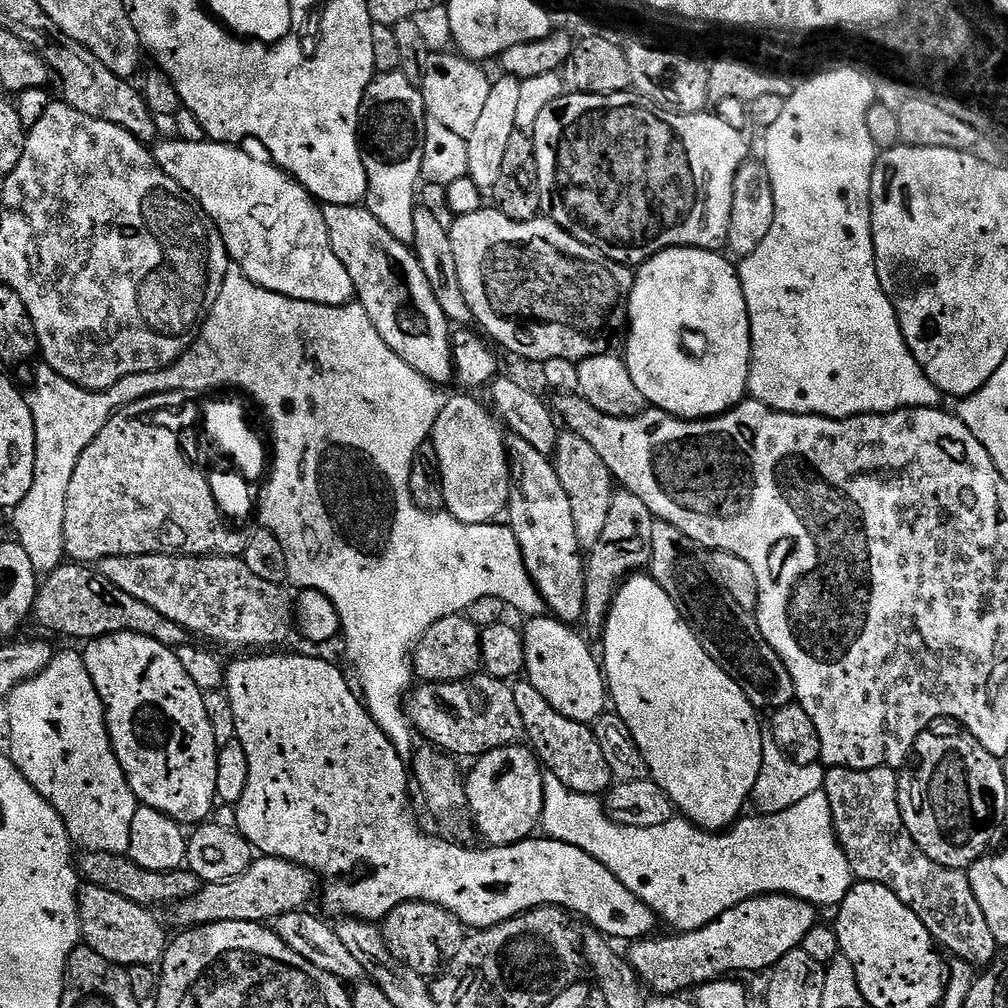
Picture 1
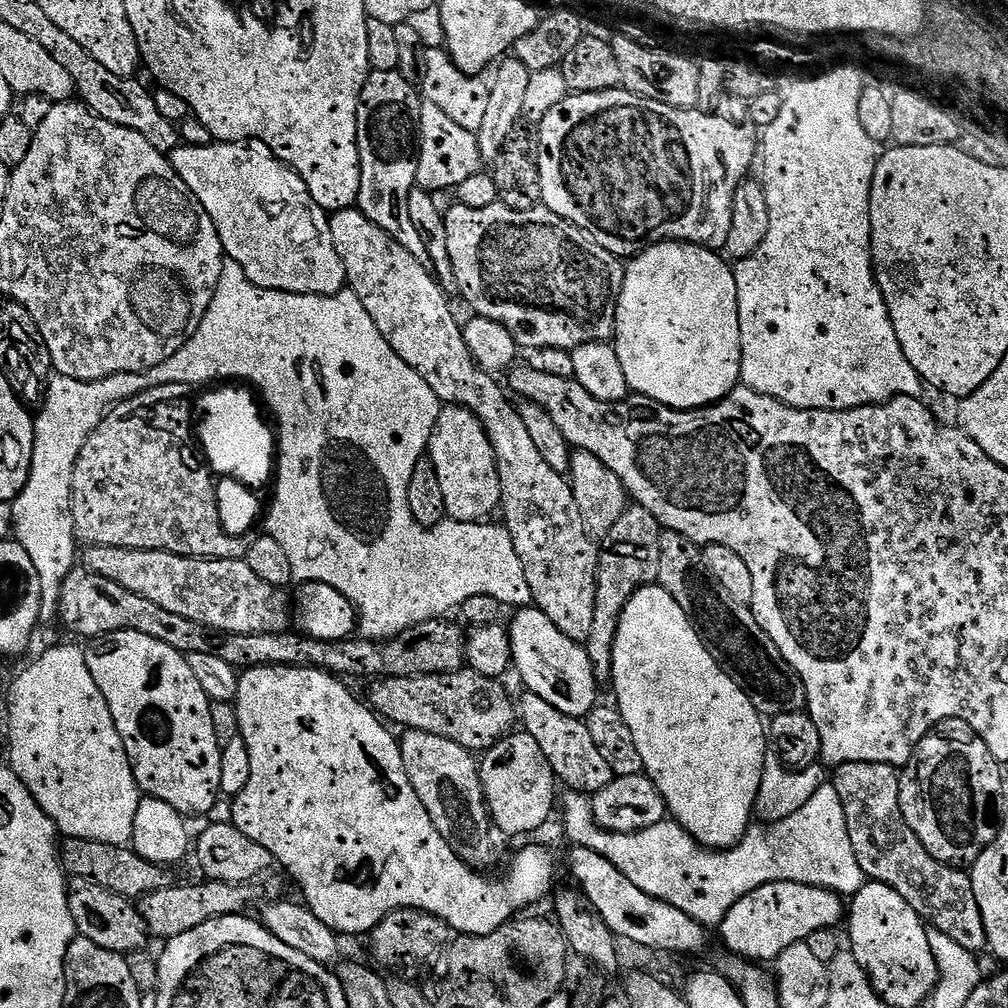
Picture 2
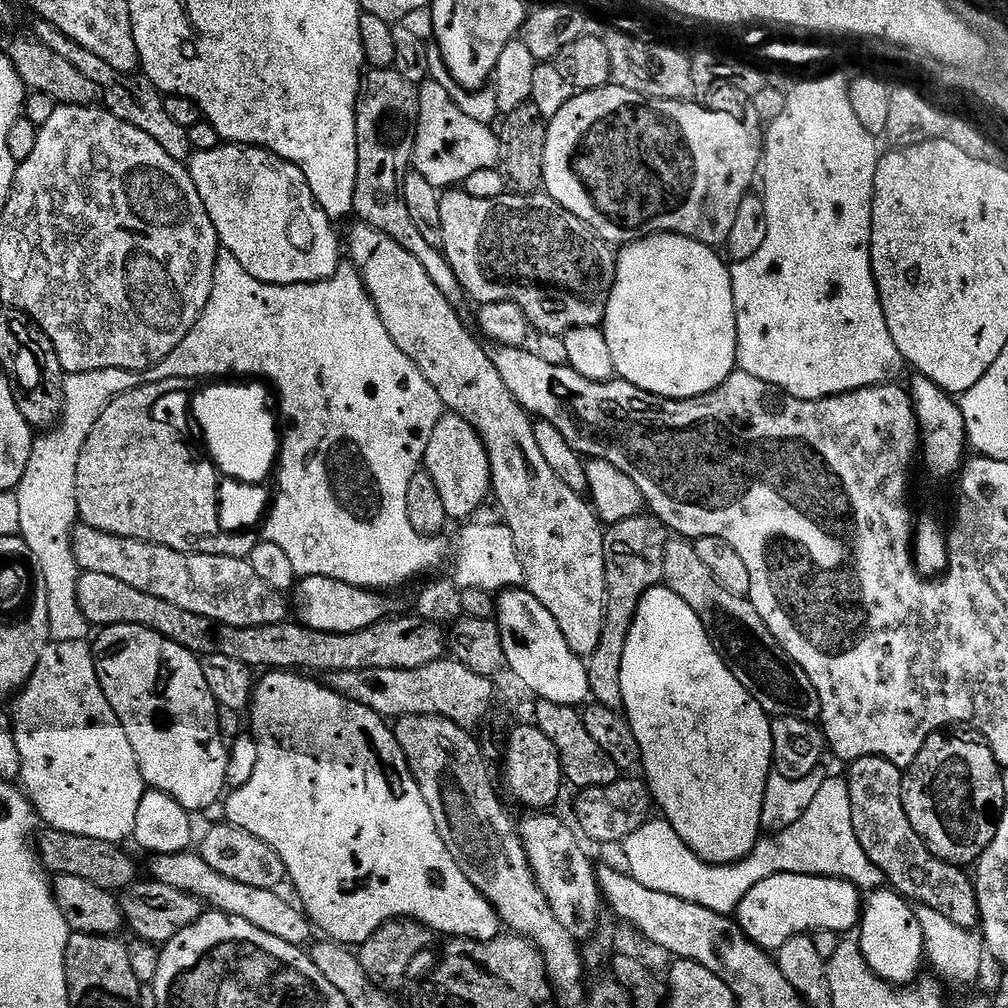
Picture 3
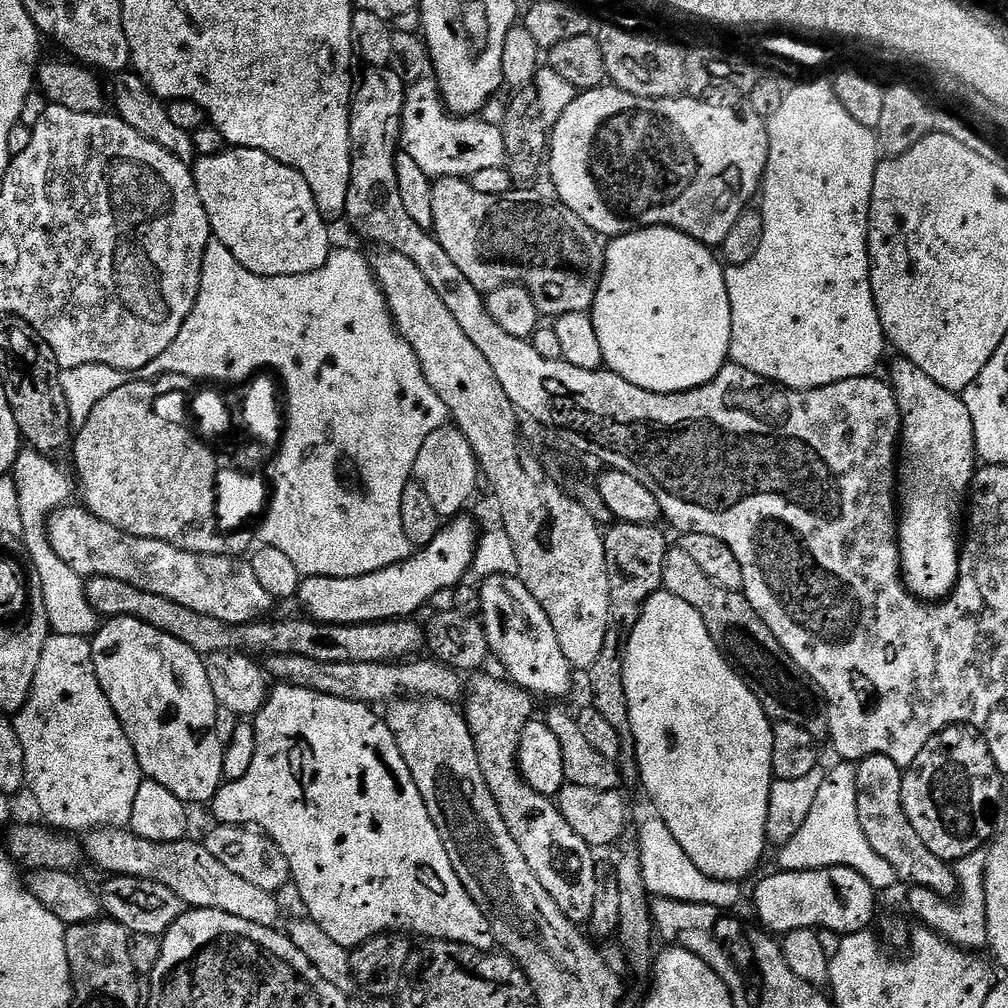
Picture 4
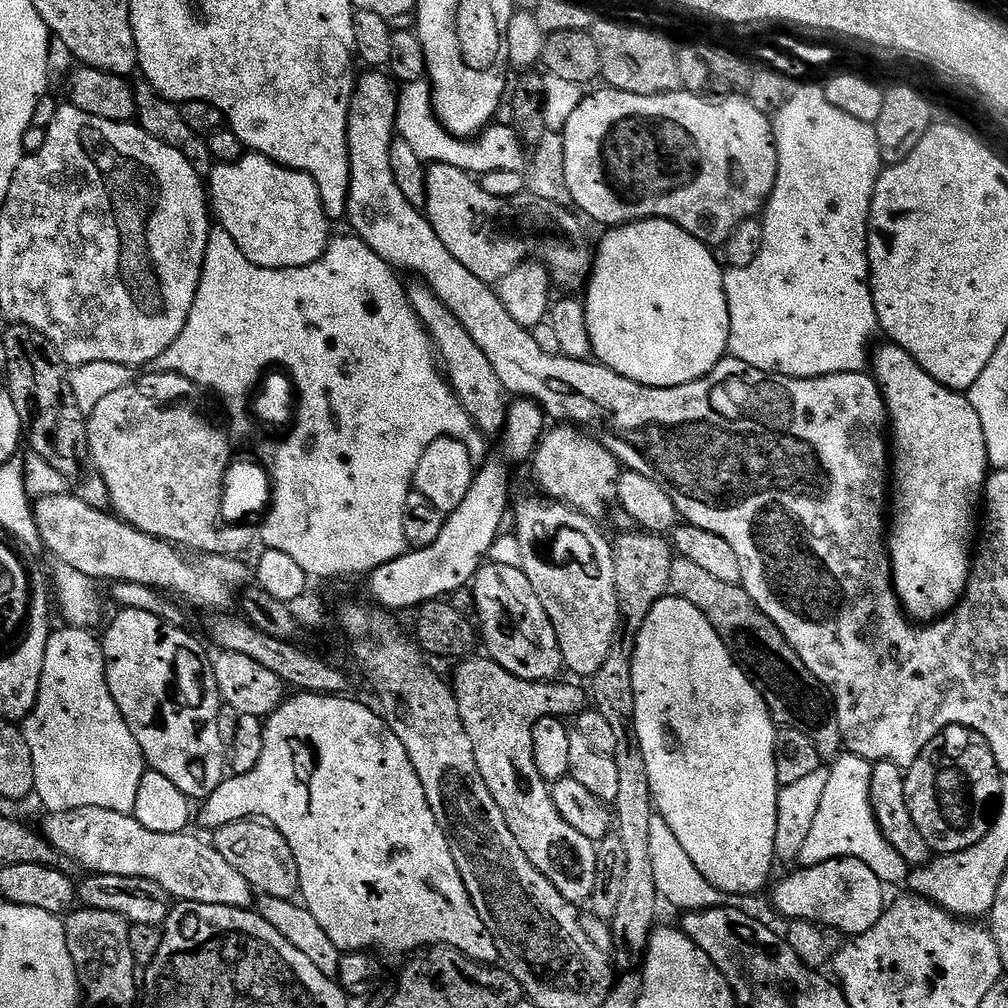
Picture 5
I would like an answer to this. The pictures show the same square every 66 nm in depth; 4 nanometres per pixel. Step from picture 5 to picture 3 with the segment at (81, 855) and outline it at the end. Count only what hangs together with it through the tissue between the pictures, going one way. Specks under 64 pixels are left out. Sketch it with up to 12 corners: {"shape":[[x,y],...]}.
{"shape":[[195,851],[152,856],[151,879],[282,942],[312,921],[271,888],[226,878]]}

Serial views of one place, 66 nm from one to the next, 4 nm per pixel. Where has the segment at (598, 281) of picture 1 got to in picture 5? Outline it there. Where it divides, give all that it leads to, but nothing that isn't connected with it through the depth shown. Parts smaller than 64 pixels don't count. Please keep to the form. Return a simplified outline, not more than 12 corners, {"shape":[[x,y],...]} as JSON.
{"shape":[[427,165],[426,215],[474,278],[539,262],[576,294],[594,248],[575,211]]}

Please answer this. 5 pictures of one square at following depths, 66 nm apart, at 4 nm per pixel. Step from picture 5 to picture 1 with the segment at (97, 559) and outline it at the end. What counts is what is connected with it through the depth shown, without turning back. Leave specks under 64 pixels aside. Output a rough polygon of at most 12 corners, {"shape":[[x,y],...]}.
{"shape":[[111,556],[98,570],[193,636],[268,650],[294,600],[234,556]]}

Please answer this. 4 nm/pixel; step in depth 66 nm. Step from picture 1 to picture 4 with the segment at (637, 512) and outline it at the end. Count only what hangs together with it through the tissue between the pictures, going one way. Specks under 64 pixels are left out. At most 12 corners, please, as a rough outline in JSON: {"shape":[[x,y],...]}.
{"shape":[[650,524],[604,532],[610,622],[587,669],[591,707],[620,735],[637,775],[624,655],[664,586],[670,541]]}

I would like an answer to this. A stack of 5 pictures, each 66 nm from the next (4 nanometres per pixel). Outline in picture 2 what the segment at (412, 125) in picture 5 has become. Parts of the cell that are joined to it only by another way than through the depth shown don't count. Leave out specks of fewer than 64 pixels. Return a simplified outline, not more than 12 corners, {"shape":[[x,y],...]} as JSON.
{"shape":[[428,106],[419,187],[455,190],[483,169],[477,133]]}

